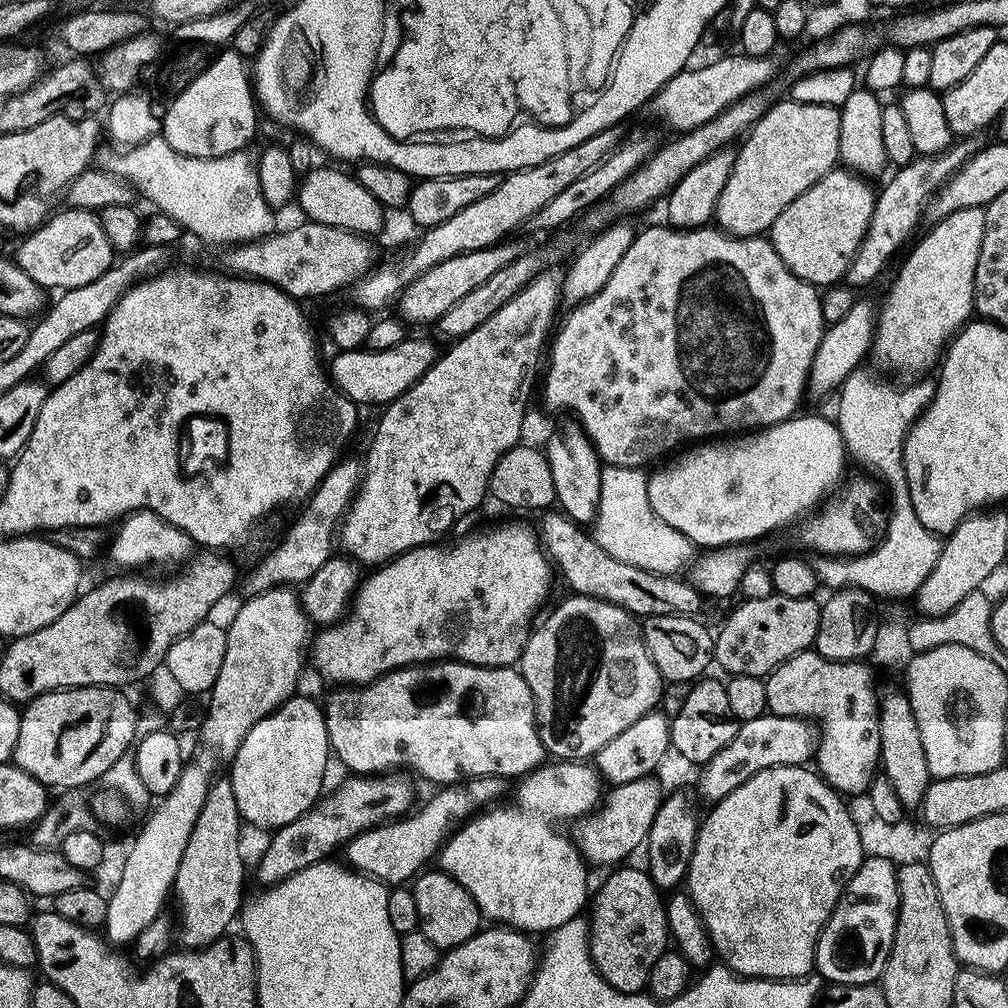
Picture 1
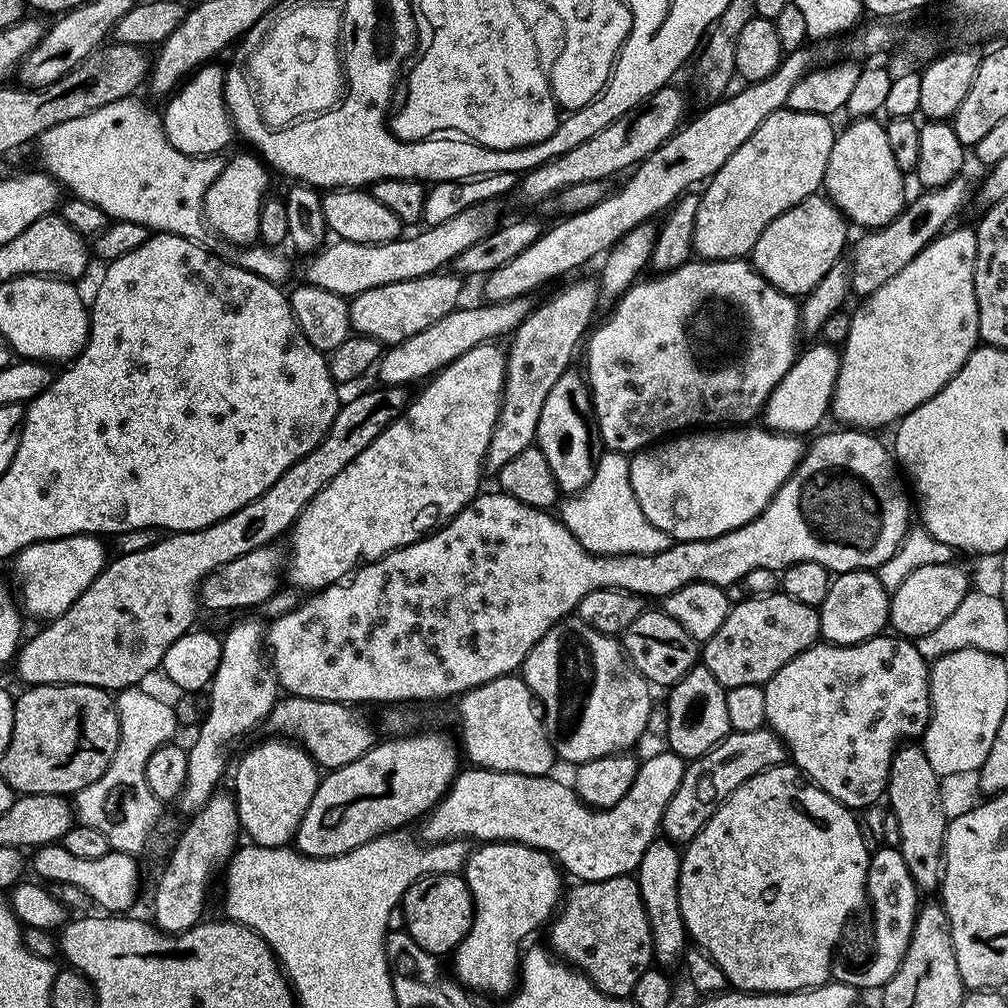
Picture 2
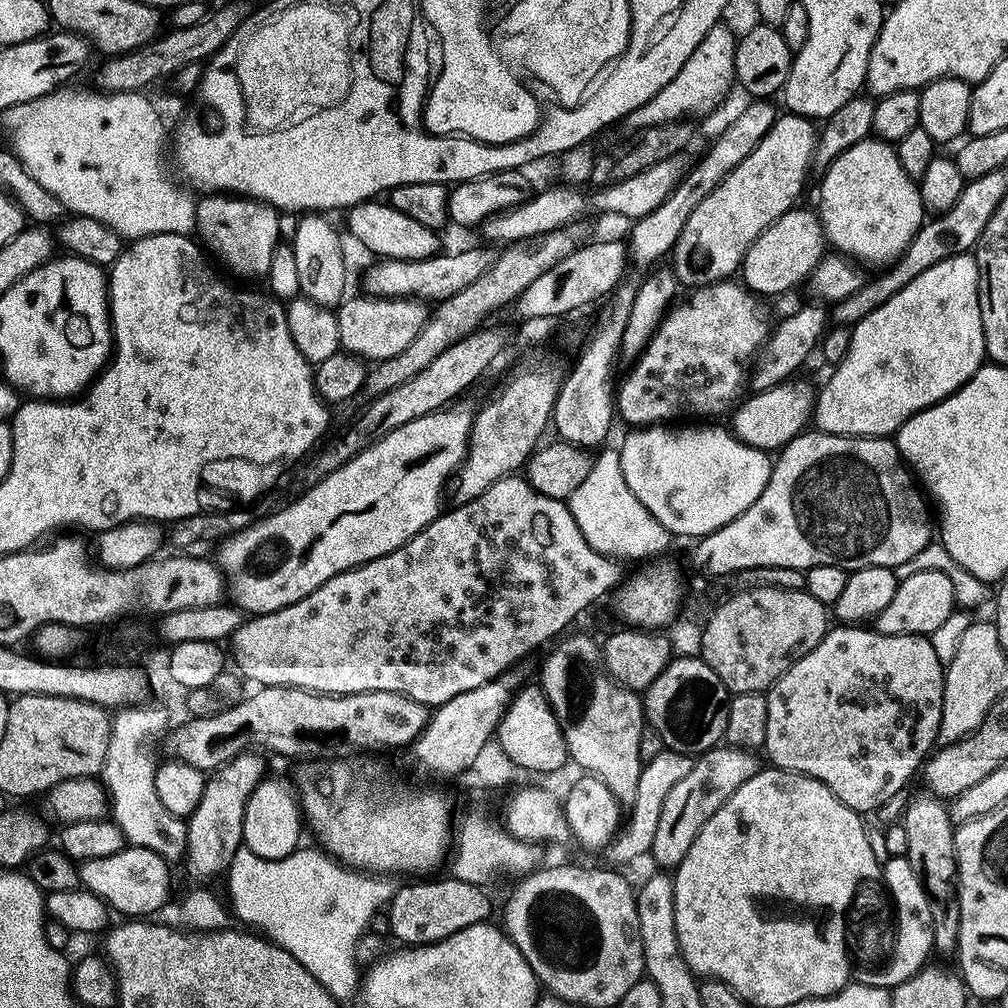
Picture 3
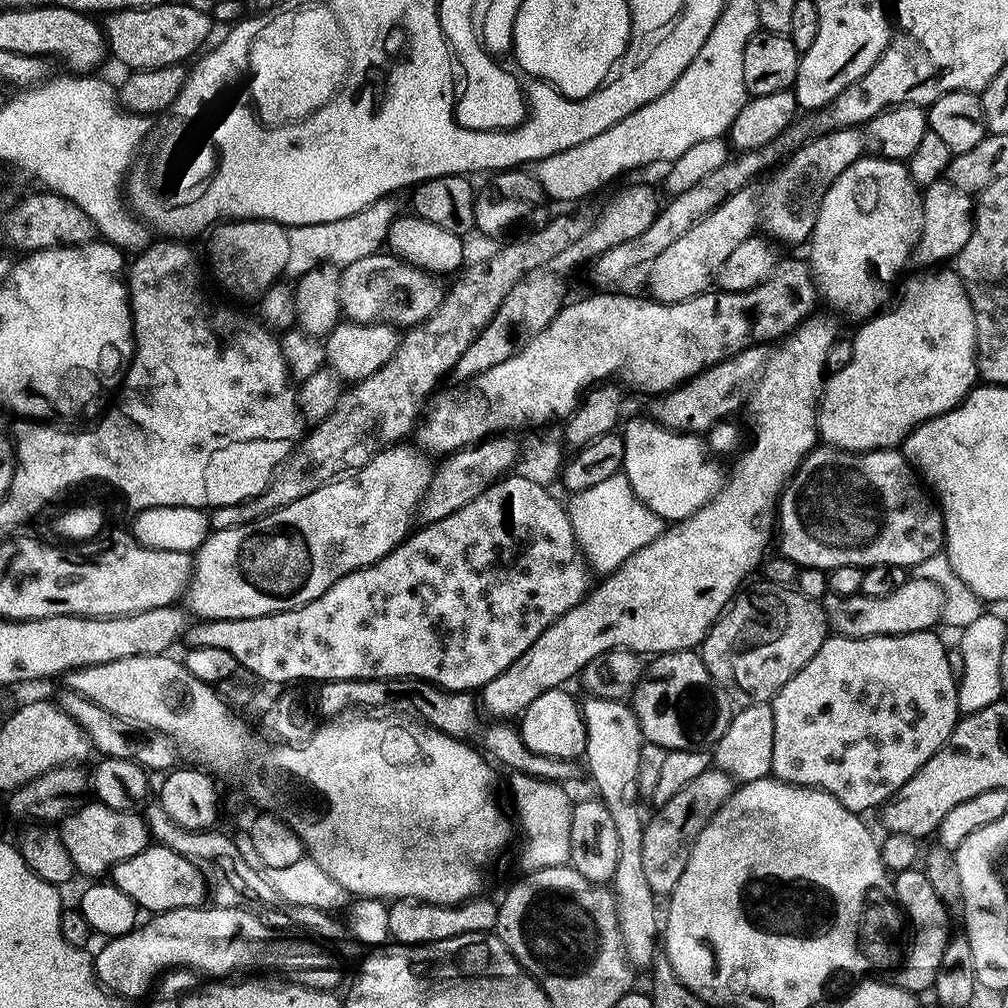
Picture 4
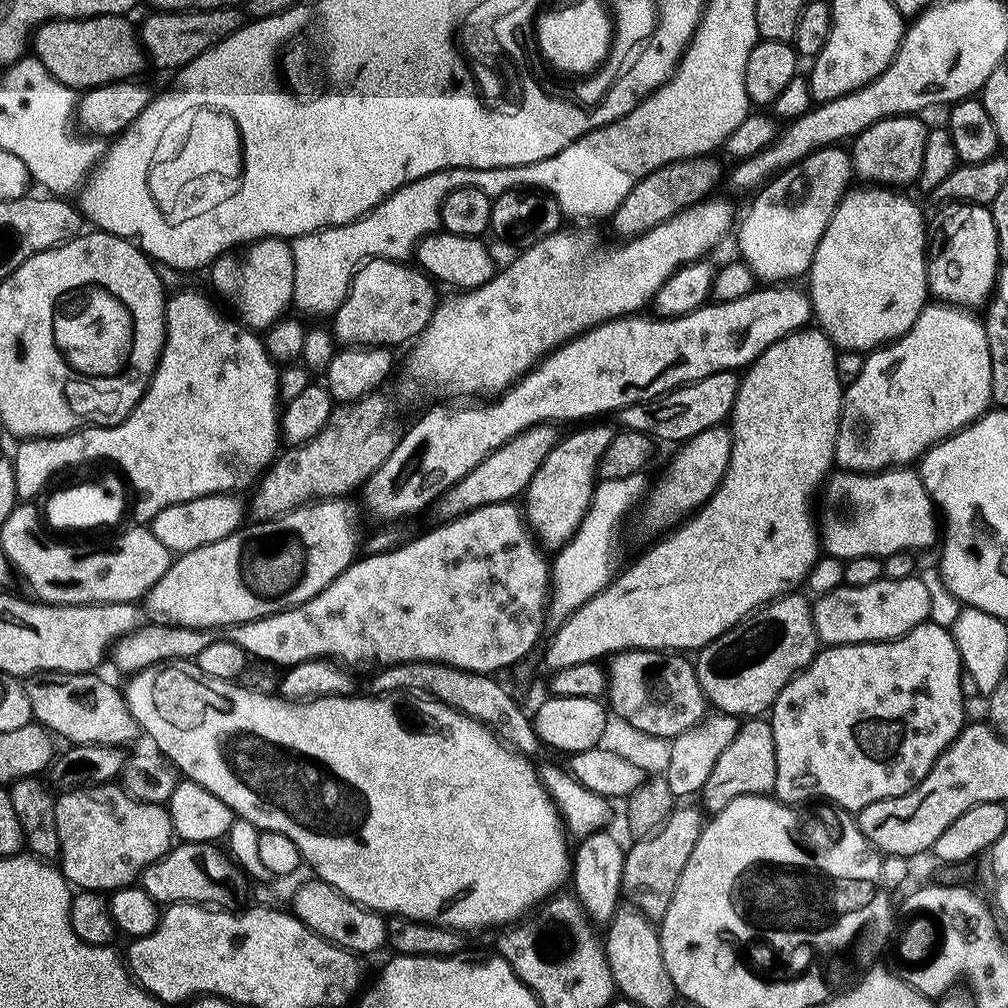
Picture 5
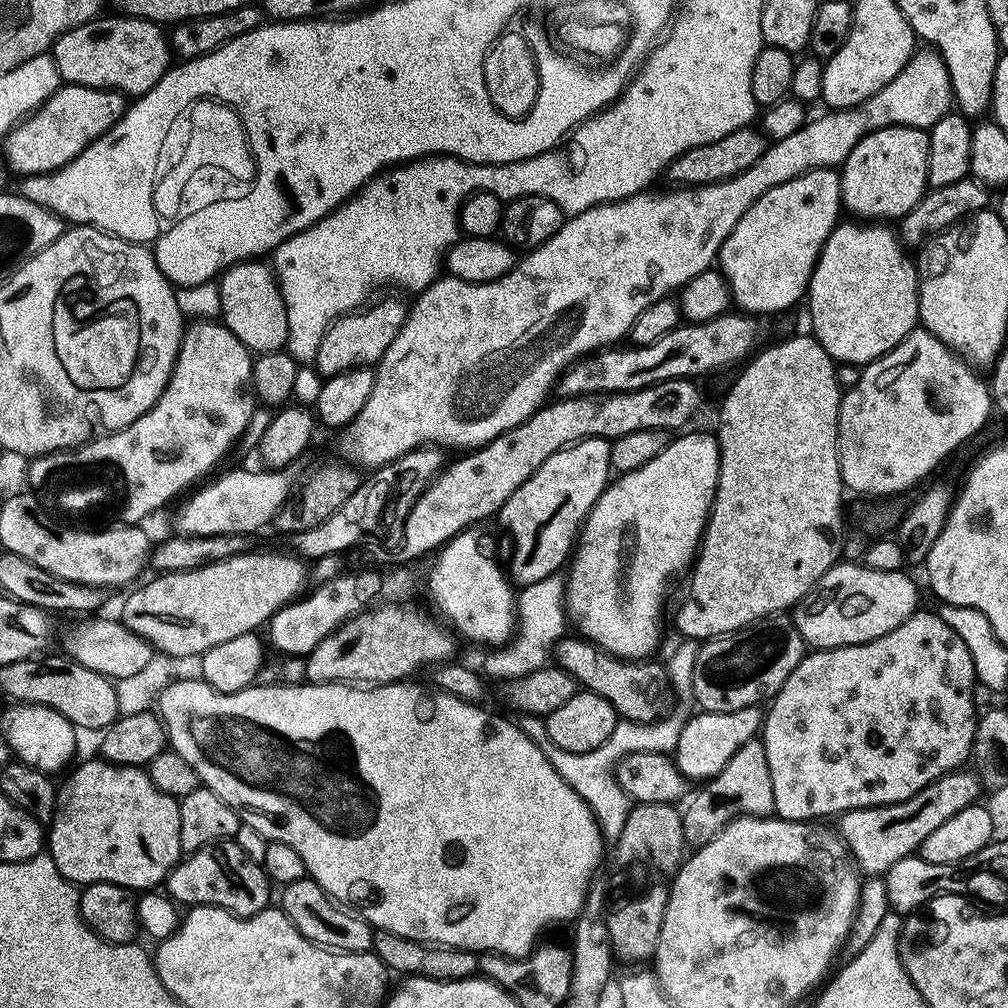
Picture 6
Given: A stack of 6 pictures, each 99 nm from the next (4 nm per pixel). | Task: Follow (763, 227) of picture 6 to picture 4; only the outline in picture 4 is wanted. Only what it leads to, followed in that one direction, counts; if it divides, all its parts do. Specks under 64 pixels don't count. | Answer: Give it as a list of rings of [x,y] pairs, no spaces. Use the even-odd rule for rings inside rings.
[[[855,127],[842,128],[820,134],[817,140],[804,144],[784,164],[784,169],[776,176],[772,184],[772,193],[768,196],[768,205],[762,208],[762,224],[768,227],[769,237],[777,236],[784,244],[800,244],[811,237],[816,225],[816,215],[832,181],[837,180],[856,160],[859,160],[866,148],[866,140]]]

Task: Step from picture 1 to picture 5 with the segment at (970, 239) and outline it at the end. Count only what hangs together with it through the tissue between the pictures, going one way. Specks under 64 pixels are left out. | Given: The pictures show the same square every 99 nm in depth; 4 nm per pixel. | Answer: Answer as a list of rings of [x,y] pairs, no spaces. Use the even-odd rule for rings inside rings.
[[[929,302],[924,305],[922,314],[910,326],[910,330],[904,336],[899,336],[891,344],[876,349],[865,355],[862,374],[854,378],[852,384],[847,385],[842,396],[842,407],[840,409],[840,429],[836,435],[836,459],[835,463],[841,469],[850,472],[883,472],[886,468],[897,466],[908,466],[919,461],[928,449],[933,448],[939,440],[947,440],[955,432],[961,432],[968,424],[973,424],[979,416],[983,416],[989,411],[992,404],[992,363],[990,362],[990,346],[988,345],[988,335],[983,323],[979,319],[975,320],[971,311],[959,306],[953,306],[943,302]]]

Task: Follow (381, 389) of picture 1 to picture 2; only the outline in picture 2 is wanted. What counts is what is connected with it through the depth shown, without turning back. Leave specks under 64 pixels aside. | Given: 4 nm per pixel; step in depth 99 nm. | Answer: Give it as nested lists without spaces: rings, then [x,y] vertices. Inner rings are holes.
[[[519,296],[504,303],[482,302],[480,306],[457,307],[434,325],[419,331],[413,338],[389,347],[378,364],[381,378],[379,381],[389,387],[403,387],[412,385],[412,382],[421,383],[429,379],[474,346],[501,339],[500,336],[507,337],[515,332],[534,308],[530,301],[529,297]]]

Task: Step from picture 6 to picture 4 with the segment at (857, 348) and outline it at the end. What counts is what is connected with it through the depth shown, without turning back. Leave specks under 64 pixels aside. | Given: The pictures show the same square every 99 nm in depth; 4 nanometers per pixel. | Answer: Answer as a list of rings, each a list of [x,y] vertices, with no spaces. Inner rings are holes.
[[[869,154],[861,155],[859,160],[856,160],[851,164],[850,166],[846,166],[846,170],[842,170],[842,174],[840,175],[837,180],[832,181],[832,184],[828,188],[828,193],[824,196],[823,203],[820,204],[820,209],[818,210],[818,214],[816,215],[816,225],[814,226],[814,230],[812,231],[811,237],[810,237],[810,245],[812,244],[812,249],[809,250],[807,259],[810,261],[810,267],[813,274],[813,277],[815,278],[815,281],[818,283],[818,292],[821,297],[824,296],[826,299],[828,299],[828,304],[833,313],[839,314],[841,317],[849,316],[852,320],[858,320],[856,322],[864,322],[868,320],[869,318],[877,315],[885,307],[884,299],[888,296],[888,284],[892,284],[895,282],[896,278],[895,276],[899,274],[900,271],[903,270],[904,267],[908,264],[908,258],[910,256],[910,252],[915,253],[917,251],[917,248],[920,242],[920,231],[924,229],[924,198],[923,195],[920,195],[918,193],[918,189],[916,186],[916,183],[913,182],[911,174],[908,172],[908,166],[907,163],[901,162],[899,160],[886,160],[881,158],[879,155],[871,154],[872,156],[868,156]]]

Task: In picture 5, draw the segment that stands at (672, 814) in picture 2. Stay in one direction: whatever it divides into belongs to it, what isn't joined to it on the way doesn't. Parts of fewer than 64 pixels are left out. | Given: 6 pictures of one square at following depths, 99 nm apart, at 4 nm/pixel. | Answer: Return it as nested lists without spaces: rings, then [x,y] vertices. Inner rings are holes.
[[[676,806],[655,831],[638,839],[640,841],[632,849],[629,847],[625,851],[623,895],[635,896],[635,905],[642,909],[649,919],[658,920],[664,916],[670,898],[678,886],[678,878],[682,878],[682,870],[704,830],[705,823],[705,813],[699,807]]]

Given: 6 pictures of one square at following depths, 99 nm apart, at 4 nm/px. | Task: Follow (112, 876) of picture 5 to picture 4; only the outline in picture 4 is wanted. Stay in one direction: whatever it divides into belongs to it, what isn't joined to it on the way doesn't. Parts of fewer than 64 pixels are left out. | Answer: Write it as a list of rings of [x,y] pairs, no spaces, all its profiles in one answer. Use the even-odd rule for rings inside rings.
[[[91,802],[83,808],[64,817],[58,831],[66,850],[70,850],[70,858],[74,862],[77,873],[82,877],[100,878],[111,873],[112,867],[126,858],[134,858],[143,848],[149,847],[150,833],[143,815],[135,816],[132,810],[110,808],[99,802]]]

